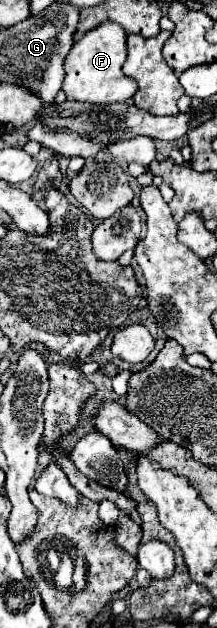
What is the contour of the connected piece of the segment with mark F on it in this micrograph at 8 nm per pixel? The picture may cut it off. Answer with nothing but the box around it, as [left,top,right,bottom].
[62,22,138,104]

